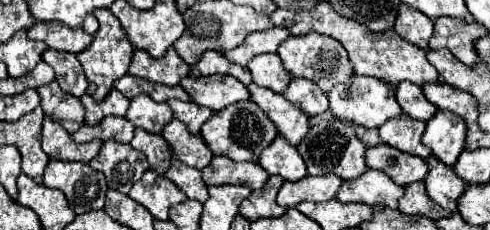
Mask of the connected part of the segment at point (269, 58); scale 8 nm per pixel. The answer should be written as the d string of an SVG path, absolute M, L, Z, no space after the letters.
M259 54L251 60L249 72L253 76L253 82L269 88L277 94L283 94L287 84L291 82L291 74L285 70L279 54Z

